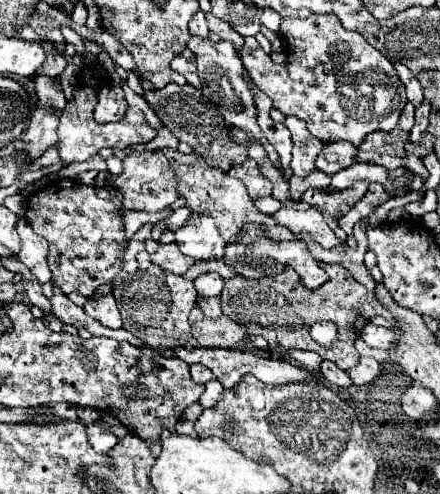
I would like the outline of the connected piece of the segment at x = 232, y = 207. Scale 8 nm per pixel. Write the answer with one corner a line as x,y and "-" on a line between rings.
158,148
158,150
162,154
168,154
168,162
172,162
172,170
178,178
178,192
186,200
186,206
190,208
190,212
200,216
212,216
226,244
234,244
246,224
258,224
258,226
264,224
268,238
274,242
298,240
298,236
294,236
286,226
280,226
272,216
266,216
256,210
254,202
246,192
246,186
240,180
230,178
228,174
222,174
218,168
210,168
204,162
204,158
198,154
182,154
178,150
166,150
166,148

